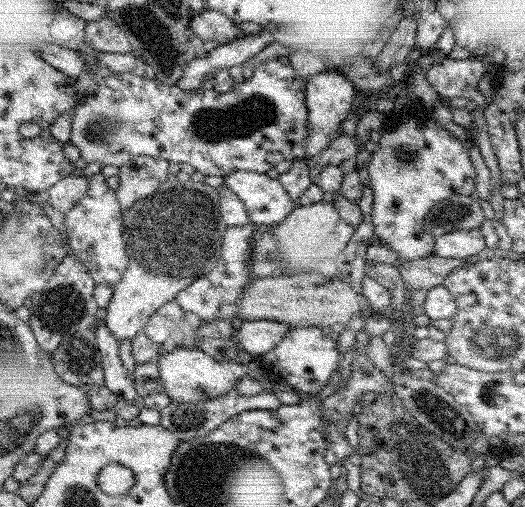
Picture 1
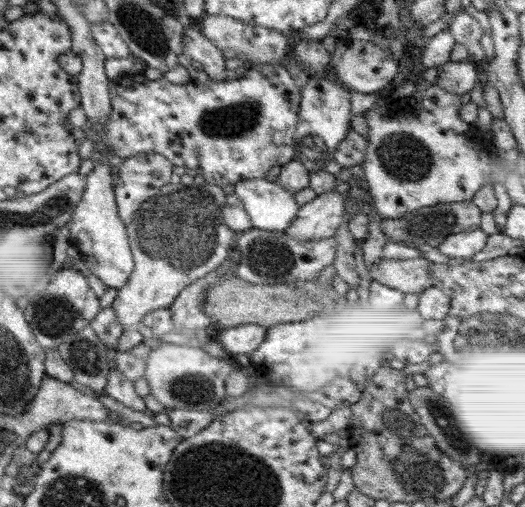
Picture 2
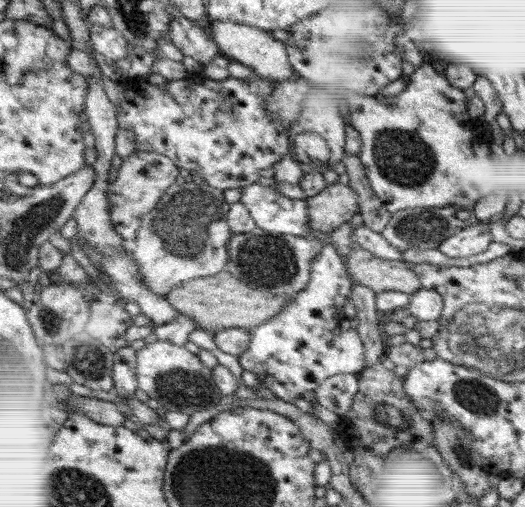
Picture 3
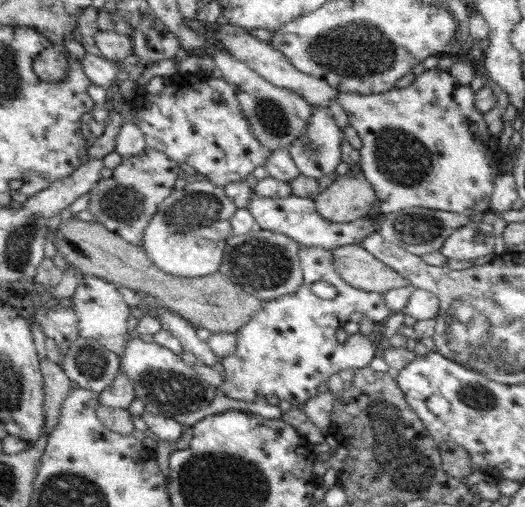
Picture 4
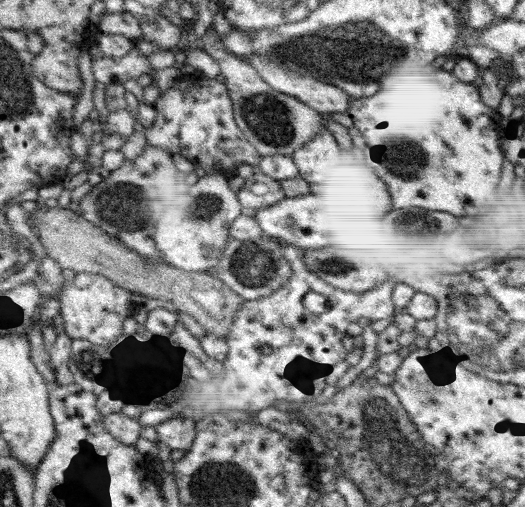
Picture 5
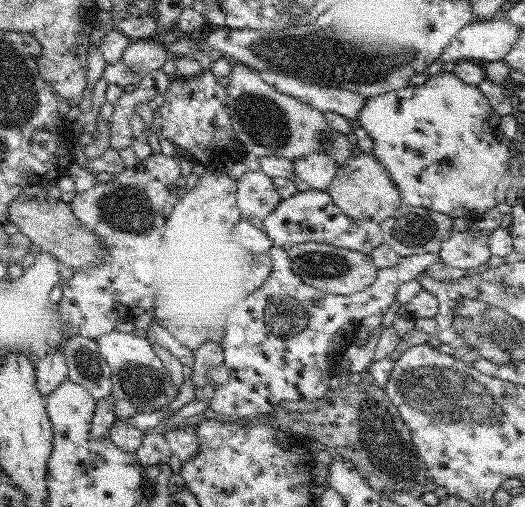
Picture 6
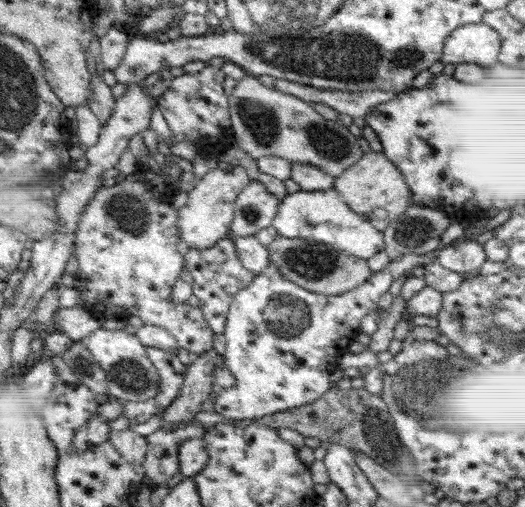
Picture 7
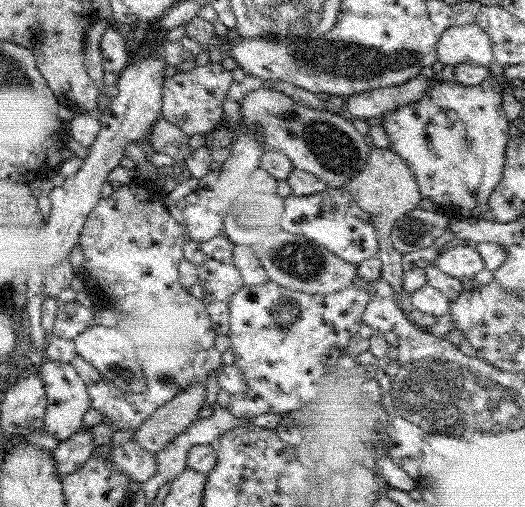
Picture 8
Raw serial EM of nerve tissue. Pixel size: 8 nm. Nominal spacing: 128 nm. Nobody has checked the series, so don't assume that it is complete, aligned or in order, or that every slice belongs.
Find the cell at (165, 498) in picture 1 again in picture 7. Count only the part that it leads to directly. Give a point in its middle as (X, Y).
(98, 492)

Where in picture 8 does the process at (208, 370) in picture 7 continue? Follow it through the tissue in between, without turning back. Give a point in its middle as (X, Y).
(174, 418)

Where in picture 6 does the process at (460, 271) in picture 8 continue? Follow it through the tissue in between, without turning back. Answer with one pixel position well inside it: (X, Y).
(466, 250)

